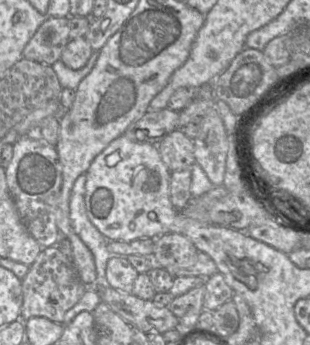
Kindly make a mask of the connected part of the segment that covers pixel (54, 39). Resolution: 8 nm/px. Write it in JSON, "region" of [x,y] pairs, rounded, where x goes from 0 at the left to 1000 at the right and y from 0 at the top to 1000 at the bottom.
{"region":[[[223,46],[139,64],[74,142],[71,168],[168,188],[226,119]]]}

